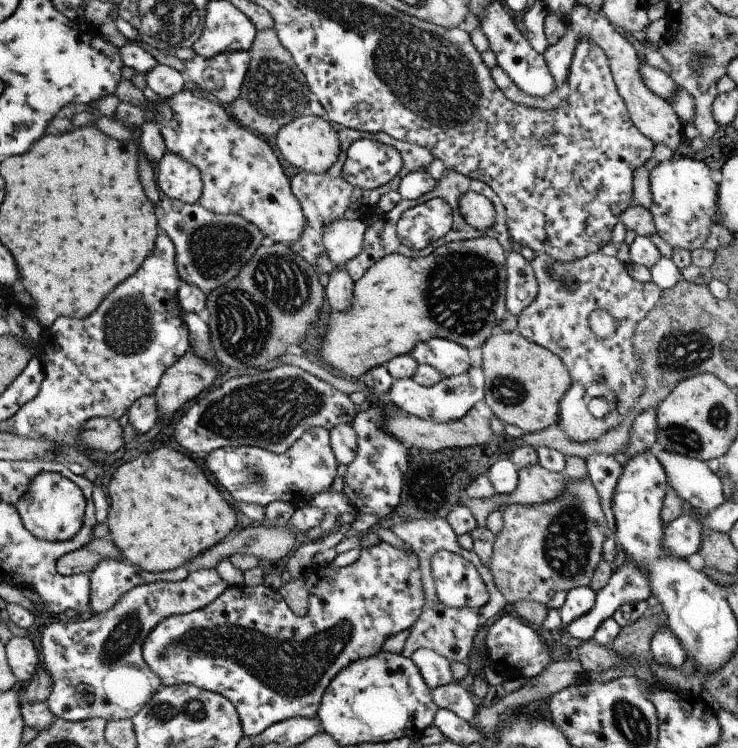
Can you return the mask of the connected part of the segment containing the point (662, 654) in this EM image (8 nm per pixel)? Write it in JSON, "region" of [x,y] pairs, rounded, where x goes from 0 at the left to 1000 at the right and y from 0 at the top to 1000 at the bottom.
{"region":[[[907,837],[894,840],[882,858],[882,877],[892,888],[905,890],[905,893],[924,893],[930,885],[930,872],[916,850],[911,850],[911,842]]]}

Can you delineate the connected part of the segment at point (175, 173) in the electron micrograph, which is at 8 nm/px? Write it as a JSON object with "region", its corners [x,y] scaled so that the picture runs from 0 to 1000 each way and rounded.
{"region":[[[226,202],[211,221],[211,241],[221,262],[266,273],[275,261],[275,237],[270,225]]]}

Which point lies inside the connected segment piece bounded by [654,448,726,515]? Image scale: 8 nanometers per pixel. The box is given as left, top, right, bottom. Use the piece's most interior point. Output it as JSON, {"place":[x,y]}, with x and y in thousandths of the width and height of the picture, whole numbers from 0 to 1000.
{"place":[938,640]}

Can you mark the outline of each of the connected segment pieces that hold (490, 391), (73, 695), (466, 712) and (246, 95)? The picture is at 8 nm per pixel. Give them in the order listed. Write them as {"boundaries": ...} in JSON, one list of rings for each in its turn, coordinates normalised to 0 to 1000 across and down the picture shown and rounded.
{"boundaries":[[[[699,441],[668,447],[654,460],[653,473],[656,535],[669,556],[683,568],[694,567],[717,579],[755,567],[759,535],[775,513],[763,481],[741,465],[718,457]]],[[[268,762],[256,765],[255,773],[247,778],[207,778],[184,783],[171,791],[154,813],[138,821],[119,821],[102,828],[83,826],[68,834],[51,828],[51,833],[62,837],[57,842],[54,866],[60,877],[62,896],[70,906],[70,925],[65,932],[66,947],[76,959],[95,964],[112,964],[127,959],[138,959],[145,964],[178,963],[194,944],[206,933],[206,929],[220,918],[220,910],[194,881],[194,858],[199,848],[211,836],[230,821],[255,821],[264,816],[274,816],[290,805],[306,789],[308,779],[298,773],[295,765],[287,762]]],[[[610,913],[593,920],[584,921],[585,936],[595,948],[604,948],[615,952],[631,965],[641,965],[645,952],[649,949],[649,940],[641,928],[631,922],[630,914]]],[[[373,39],[350,41],[337,68],[341,80],[325,128],[312,140],[314,152],[331,171],[352,182],[371,182],[382,168],[417,151],[421,120],[415,99],[401,86],[394,70],[385,64]]]]}

